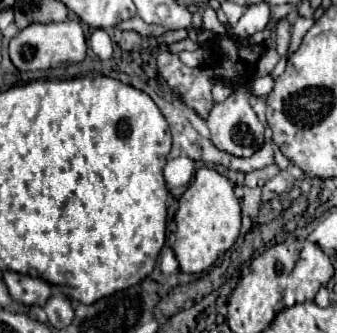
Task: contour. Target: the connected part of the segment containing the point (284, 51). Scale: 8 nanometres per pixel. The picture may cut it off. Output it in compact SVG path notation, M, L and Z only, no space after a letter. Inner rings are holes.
M280 19L276 25L276 51L280 57L288 55L288 45L290 45L290 23L288 19Z

